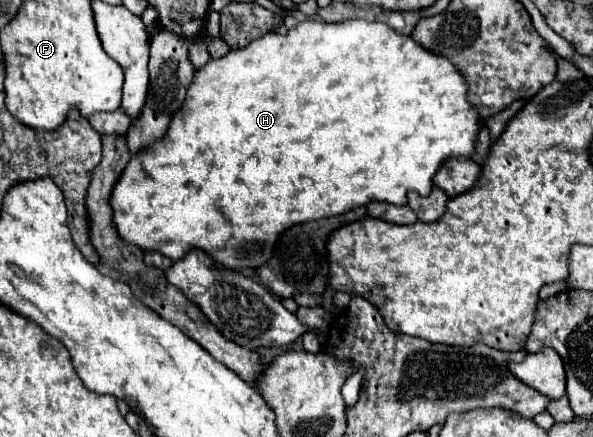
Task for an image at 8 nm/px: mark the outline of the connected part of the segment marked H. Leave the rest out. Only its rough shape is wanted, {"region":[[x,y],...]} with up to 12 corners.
{"region":[[305,19],[195,71],[111,191],[127,243],[255,271],[431,193],[465,79]]}

